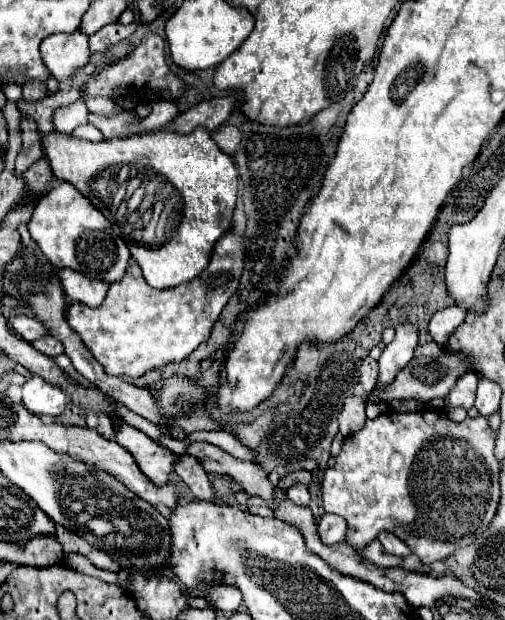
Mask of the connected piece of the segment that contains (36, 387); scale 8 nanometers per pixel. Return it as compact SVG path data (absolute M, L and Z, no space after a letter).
M32 376L22 386L22 404L38 416L58 416L66 408L66 392L62 388L48 384L40 376Z

